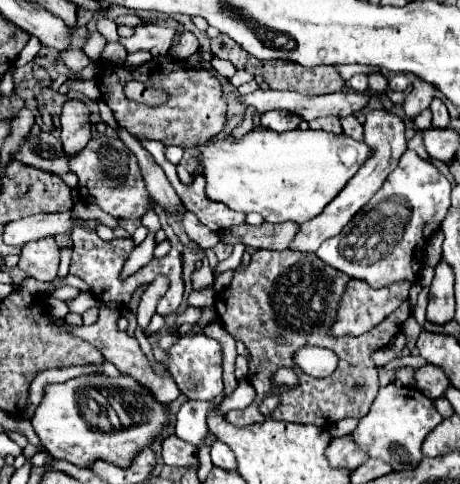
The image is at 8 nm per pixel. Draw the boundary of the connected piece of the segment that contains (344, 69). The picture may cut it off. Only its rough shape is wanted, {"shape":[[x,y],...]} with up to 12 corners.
{"shape":[[360,64],[334,65],[345,81],[355,74],[380,71]]}

